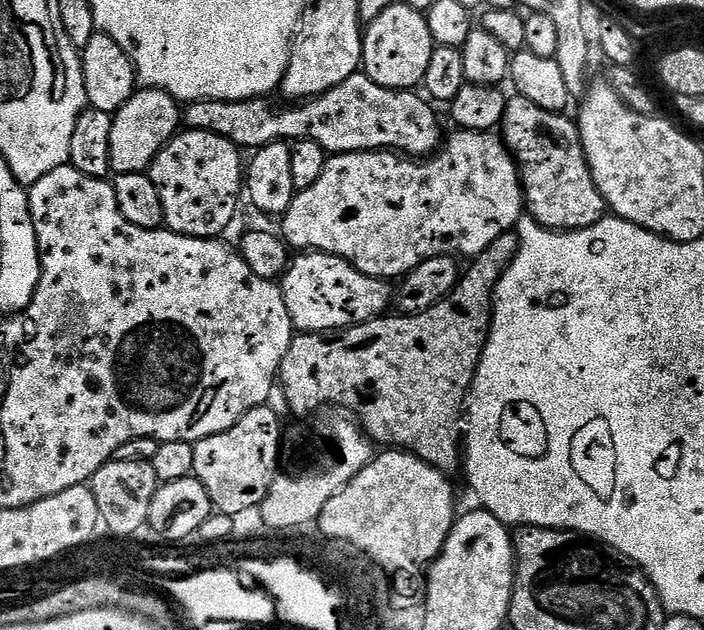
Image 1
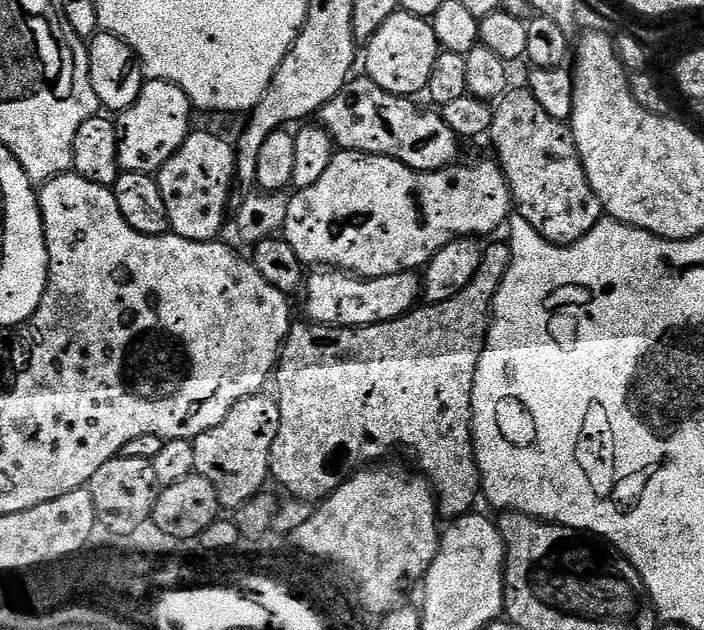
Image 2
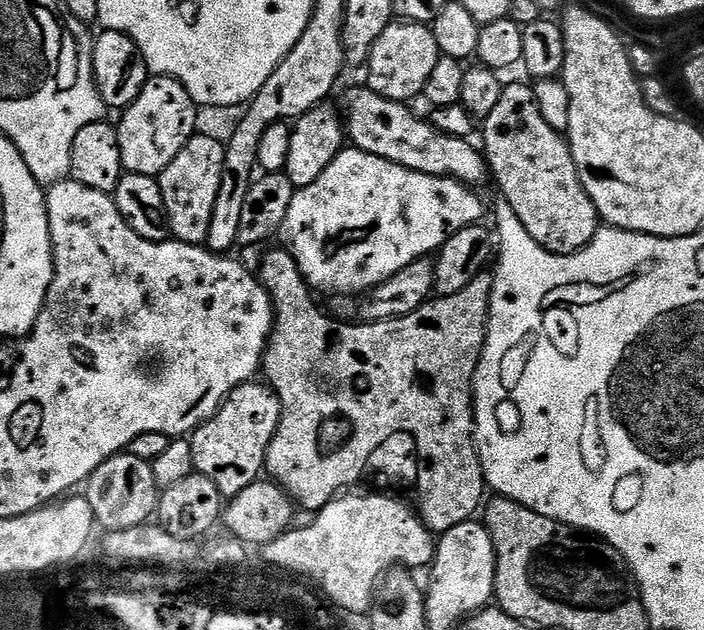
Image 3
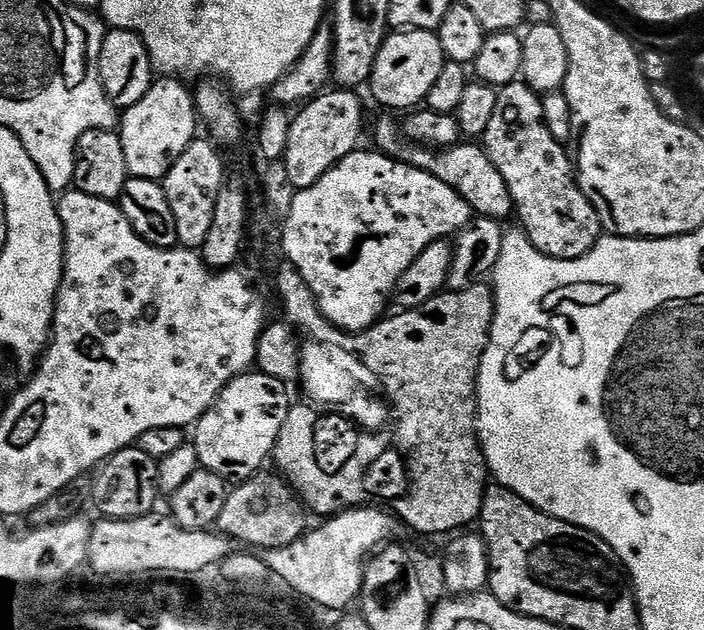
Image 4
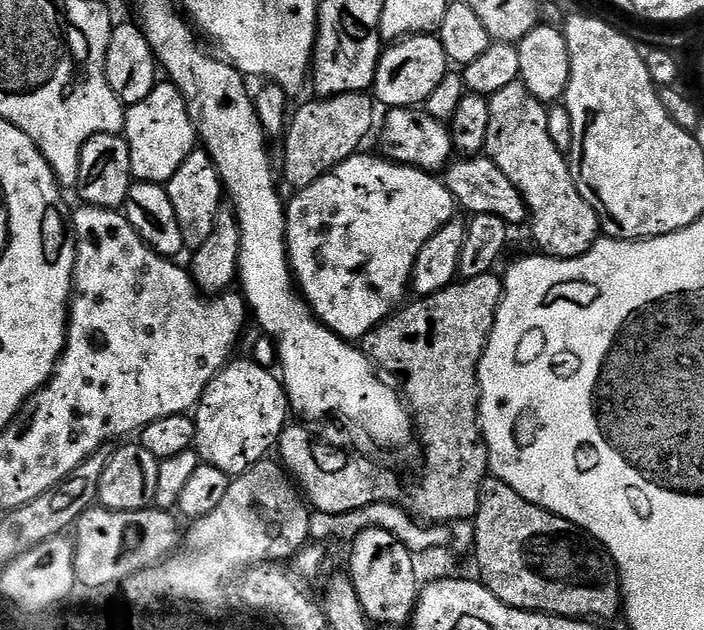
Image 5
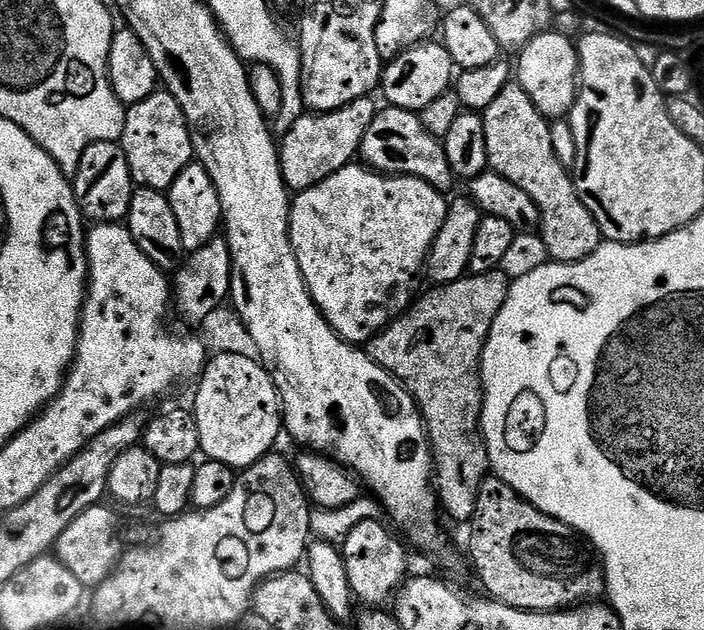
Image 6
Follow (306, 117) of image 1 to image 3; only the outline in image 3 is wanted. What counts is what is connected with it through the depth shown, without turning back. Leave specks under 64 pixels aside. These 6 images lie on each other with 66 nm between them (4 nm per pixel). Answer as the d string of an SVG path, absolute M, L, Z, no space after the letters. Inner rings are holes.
M367 86L350 89L342 107L347 143L360 152L386 158L406 170L448 176L473 190L479 189L479 184L489 183L488 162L483 151L471 144L471 139L446 134L427 119L419 120L408 108L411 107L407 103L386 98Z

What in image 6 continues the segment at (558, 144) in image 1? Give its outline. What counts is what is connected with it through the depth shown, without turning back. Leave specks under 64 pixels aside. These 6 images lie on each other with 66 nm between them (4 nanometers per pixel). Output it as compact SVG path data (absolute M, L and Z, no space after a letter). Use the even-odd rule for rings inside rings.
M510 83L506 90L502 90L502 94L498 94L498 98L494 98L494 102L490 102L490 106L482 115L486 126L488 167L491 171L502 174L502 178L514 182L518 190L526 190L526 194L534 198L534 206L538 206L540 211L538 235L545 242L549 261L573 264L590 258L602 243L600 227L598 222L594 222L594 214L590 214L590 210L582 206L582 198L578 198L569 169L564 168L562 162L558 162L554 154L554 142L550 142L549 121L536 109L534 102L530 102L530 94L526 94L520 84Z

